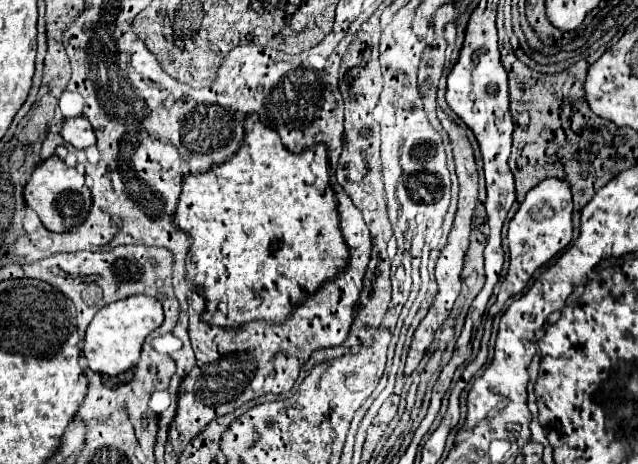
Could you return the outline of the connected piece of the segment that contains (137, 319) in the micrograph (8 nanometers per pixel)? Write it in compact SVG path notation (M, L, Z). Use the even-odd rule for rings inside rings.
M133 295L129 299L121 299L105 305L89 323L85 333L83 355L89 363L89 369L115 377L119 373L129 371L137 365L143 349L143 341L149 333L153 333L163 323L163 307L153 297Z

